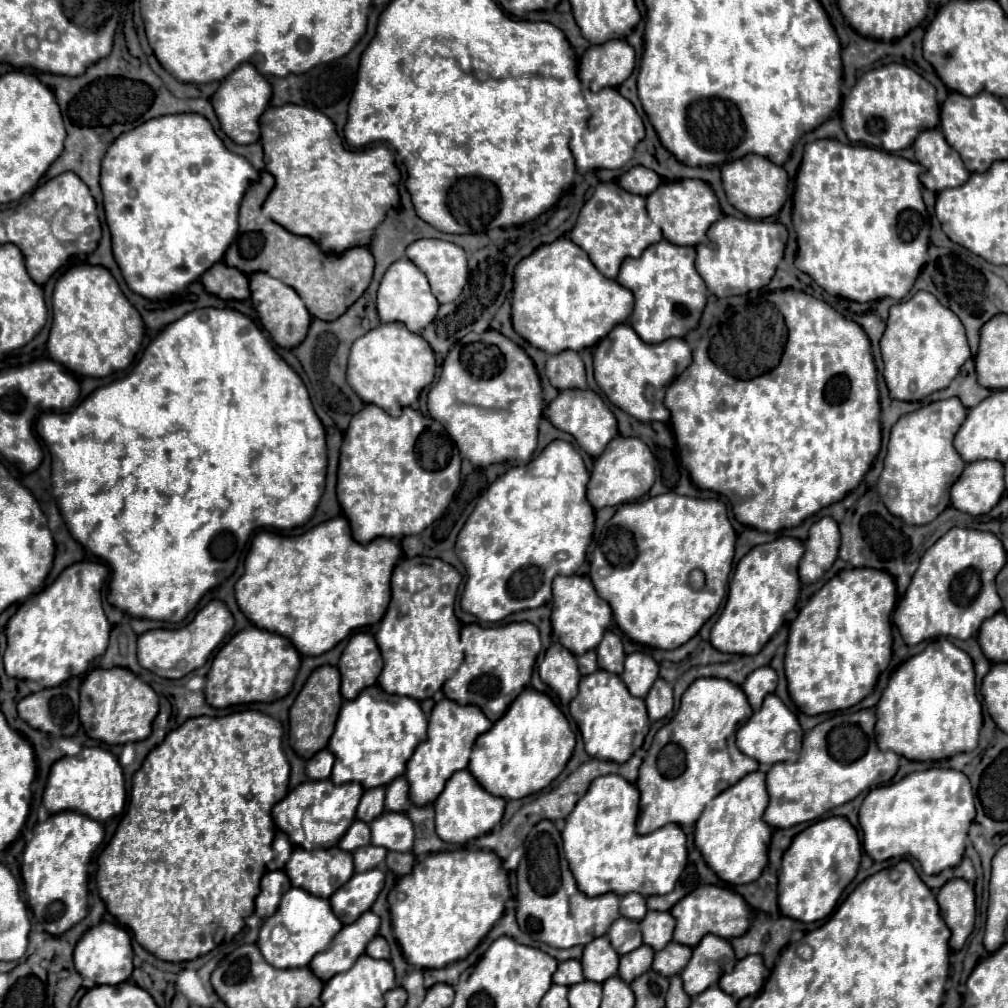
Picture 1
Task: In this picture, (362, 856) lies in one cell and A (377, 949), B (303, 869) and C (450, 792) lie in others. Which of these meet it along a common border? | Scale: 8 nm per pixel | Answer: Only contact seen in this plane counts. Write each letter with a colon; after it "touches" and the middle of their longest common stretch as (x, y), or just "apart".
A: apart
B: touches (352, 863)
C: apart

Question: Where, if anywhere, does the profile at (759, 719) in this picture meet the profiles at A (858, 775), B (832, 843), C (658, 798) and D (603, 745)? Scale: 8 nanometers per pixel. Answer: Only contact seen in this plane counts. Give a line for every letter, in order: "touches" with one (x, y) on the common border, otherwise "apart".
A: touches (795, 760)
B: apart
C: touches (741, 750)
D: apart

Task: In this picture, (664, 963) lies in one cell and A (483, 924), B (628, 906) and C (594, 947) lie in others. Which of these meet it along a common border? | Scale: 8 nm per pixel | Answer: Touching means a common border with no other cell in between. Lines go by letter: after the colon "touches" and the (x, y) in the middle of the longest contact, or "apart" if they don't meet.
A: apart
B: apart
C: apart

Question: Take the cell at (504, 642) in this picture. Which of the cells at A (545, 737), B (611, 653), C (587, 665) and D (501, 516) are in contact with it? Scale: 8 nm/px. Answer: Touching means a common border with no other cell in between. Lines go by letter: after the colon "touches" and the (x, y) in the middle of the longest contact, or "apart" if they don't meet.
A: touches (510, 704)
B: apart
C: apart
D: touches (489, 624)

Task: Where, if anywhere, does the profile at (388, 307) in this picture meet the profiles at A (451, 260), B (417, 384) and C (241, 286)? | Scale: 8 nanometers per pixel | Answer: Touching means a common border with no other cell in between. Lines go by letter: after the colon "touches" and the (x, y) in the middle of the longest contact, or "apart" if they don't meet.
A: touches (426, 278)
B: touches (402, 324)
C: apart

